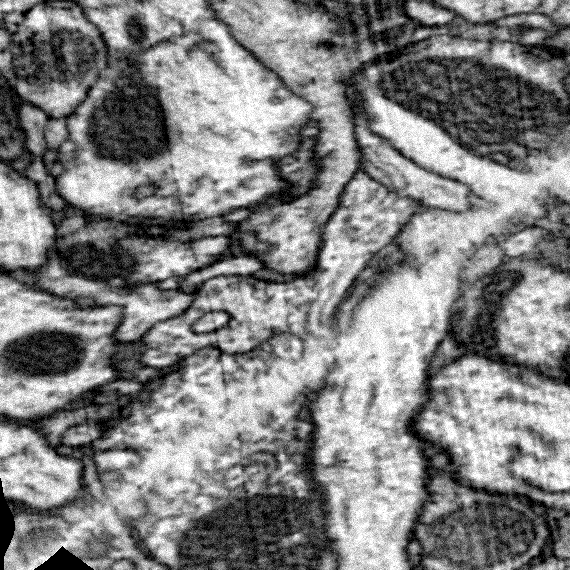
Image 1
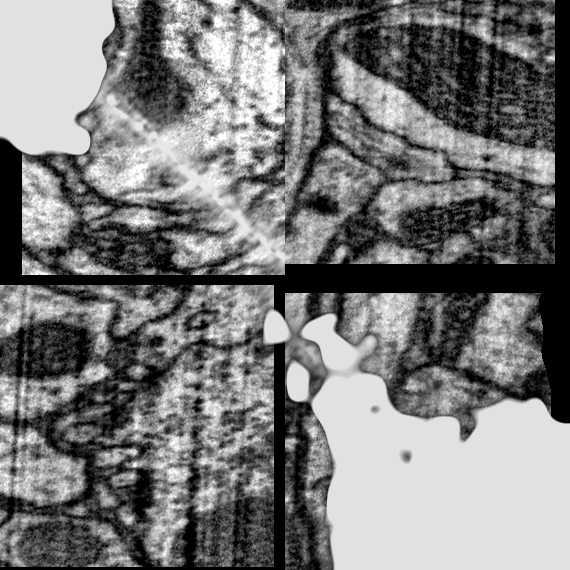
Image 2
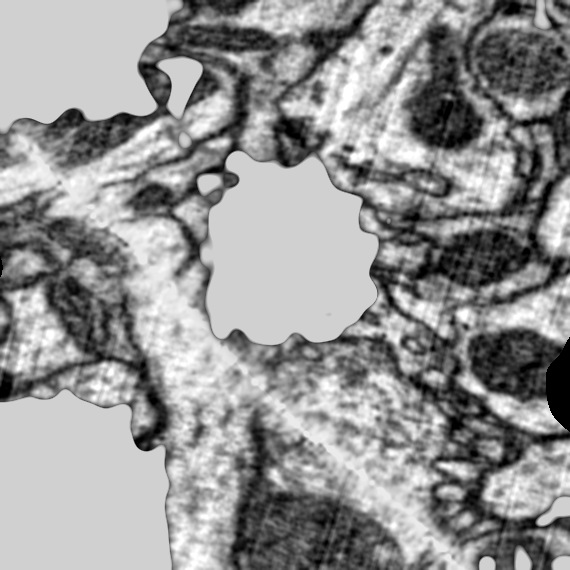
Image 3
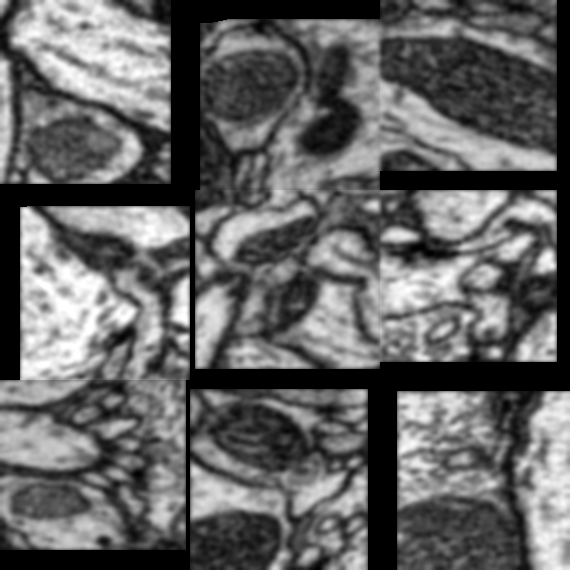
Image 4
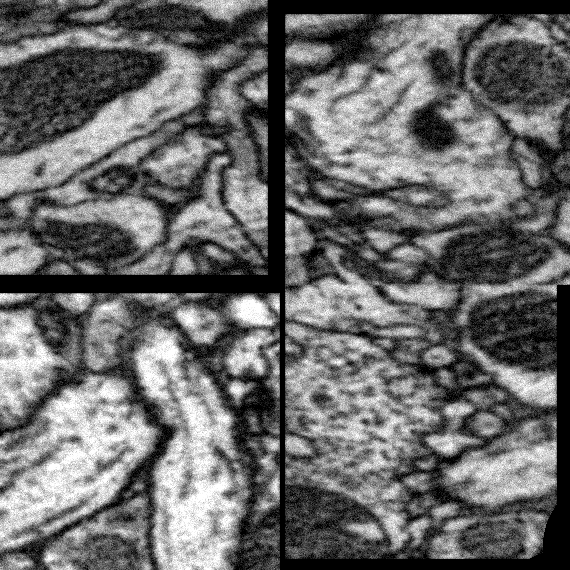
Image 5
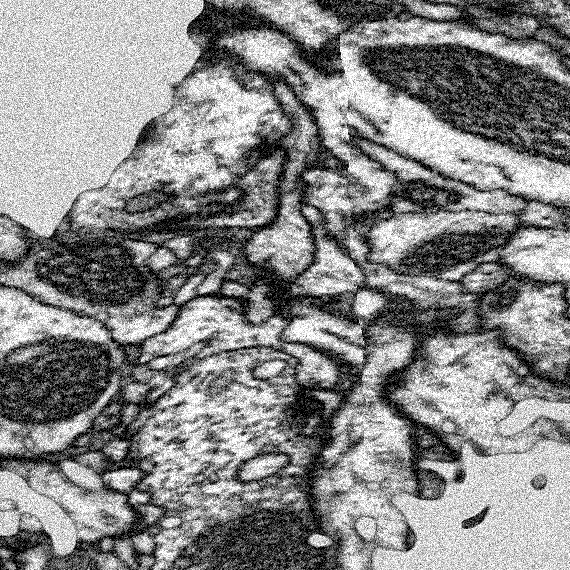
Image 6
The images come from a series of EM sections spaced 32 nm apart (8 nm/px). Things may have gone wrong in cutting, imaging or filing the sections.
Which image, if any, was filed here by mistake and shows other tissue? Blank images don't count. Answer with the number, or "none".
none

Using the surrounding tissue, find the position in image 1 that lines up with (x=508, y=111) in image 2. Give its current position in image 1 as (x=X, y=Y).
(x=530, y=140)

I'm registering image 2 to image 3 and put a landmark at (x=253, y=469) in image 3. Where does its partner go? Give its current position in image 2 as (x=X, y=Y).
(x=301, y=493)

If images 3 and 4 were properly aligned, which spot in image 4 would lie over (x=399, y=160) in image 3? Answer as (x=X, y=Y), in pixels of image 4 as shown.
(x=364, y=167)

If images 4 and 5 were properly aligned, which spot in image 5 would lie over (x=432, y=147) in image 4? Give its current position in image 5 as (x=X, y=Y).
(x=94, y=159)

